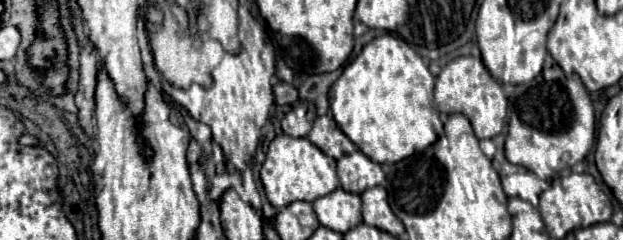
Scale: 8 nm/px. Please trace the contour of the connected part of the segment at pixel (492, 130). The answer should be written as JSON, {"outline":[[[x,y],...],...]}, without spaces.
{"outline":[[[458,56],[442,68],[434,86],[434,102],[440,112],[464,114],[470,120],[478,138],[494,138],[502,132],[506,124],[508,102],[502,92],[502,84],[494,80],[482,60],[474,56]]]}

